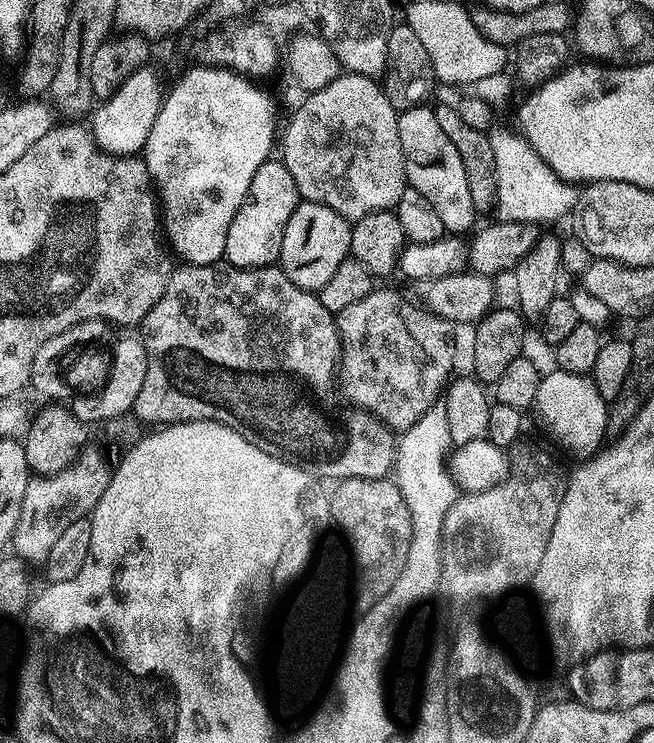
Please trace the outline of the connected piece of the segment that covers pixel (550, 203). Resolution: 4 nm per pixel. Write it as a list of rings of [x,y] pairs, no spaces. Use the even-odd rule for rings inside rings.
[[[519,131],[492,132],[490,139],[496,167],[496,207],[494,216],[506,224],[543,225],[543,220],[567,217],[576,207],[577,189],[553,172],[552,167],[528,145]]]

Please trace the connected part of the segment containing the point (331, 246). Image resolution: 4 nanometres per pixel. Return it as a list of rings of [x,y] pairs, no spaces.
[[[301,202],[297,204],[294,214],[290,214],[290,222],[286,222],[286,230],[282,234],[282,250],[278,266],[294,282],[294,286],[305,288],[307,292],[319,293],[322,286],[326,286],[326,281],[342,266],[344,260],[350,256],[350,238],[352,230],[349,221],[343,220],[334,210],[330,210],[324,204],[309,204]]]

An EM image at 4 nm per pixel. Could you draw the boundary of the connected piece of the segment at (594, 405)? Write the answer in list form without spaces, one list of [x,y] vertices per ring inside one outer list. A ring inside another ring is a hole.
[[[551,369],[540,379],[535,395],[533,413],[550,432],[551,436],[570,453],[580,460],[589,459],[603,445],[604,432],[608,430],[608,402],[598,394],[592,378],[582,375],[570,375],[560,369]]]

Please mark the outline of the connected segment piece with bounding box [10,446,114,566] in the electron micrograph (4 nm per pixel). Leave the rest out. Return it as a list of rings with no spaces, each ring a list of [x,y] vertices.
[[[85,447],[80,456],[66,470],[47,478],[29,479],[26,494],[22,494],[22,506],[18,514],[18,526],[12,535],[11,551],[29,565],[43,565],[47,561],[54,542],[66,531],[70,522],[85,519],[106,494],[114,468],[96,448]]]

